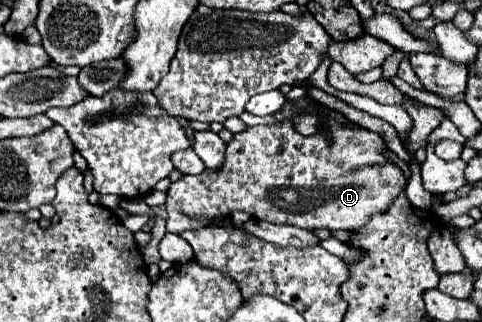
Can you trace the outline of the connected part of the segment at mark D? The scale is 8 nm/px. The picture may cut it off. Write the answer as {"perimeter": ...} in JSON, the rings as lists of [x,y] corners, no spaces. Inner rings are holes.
{"perimeter":[[[298,109],[296,115],[278,125],[258,125],[248,127],[244,133],[234,135],[226,147],[226,163],[220,171],[204,171],[200,175],[184,175],[180,181],[172,183],[168,189],[166,209],[166,229],[168,233],[182,233],[186,229],[206,227],[212,219],[228,217],[232,211],[246,211],[254,219],[264,219],[270,223],[286,223],[302,229],[360,229],[374,213],[382,213],[394,201],[400,189],[408,185],[404,173],[398,165],[386,159],[380,149],[386,149],[378,133],[366,131],[358,125],[342,127],[332,117],[318,113],[314,109]],[[298,113],[310,113],[318,119],[326,117],[332,129],[332,139],[328,141],[318,129],[316,135],[304,137],[294,129],[292,119]]]}

